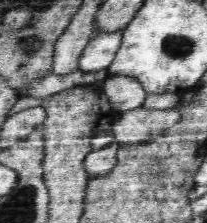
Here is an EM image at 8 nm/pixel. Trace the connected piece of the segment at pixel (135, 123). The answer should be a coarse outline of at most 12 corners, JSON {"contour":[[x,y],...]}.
{"contour":[[141,106],[120,113],[111,131],[120,145],[157,139],[181,109]]}

